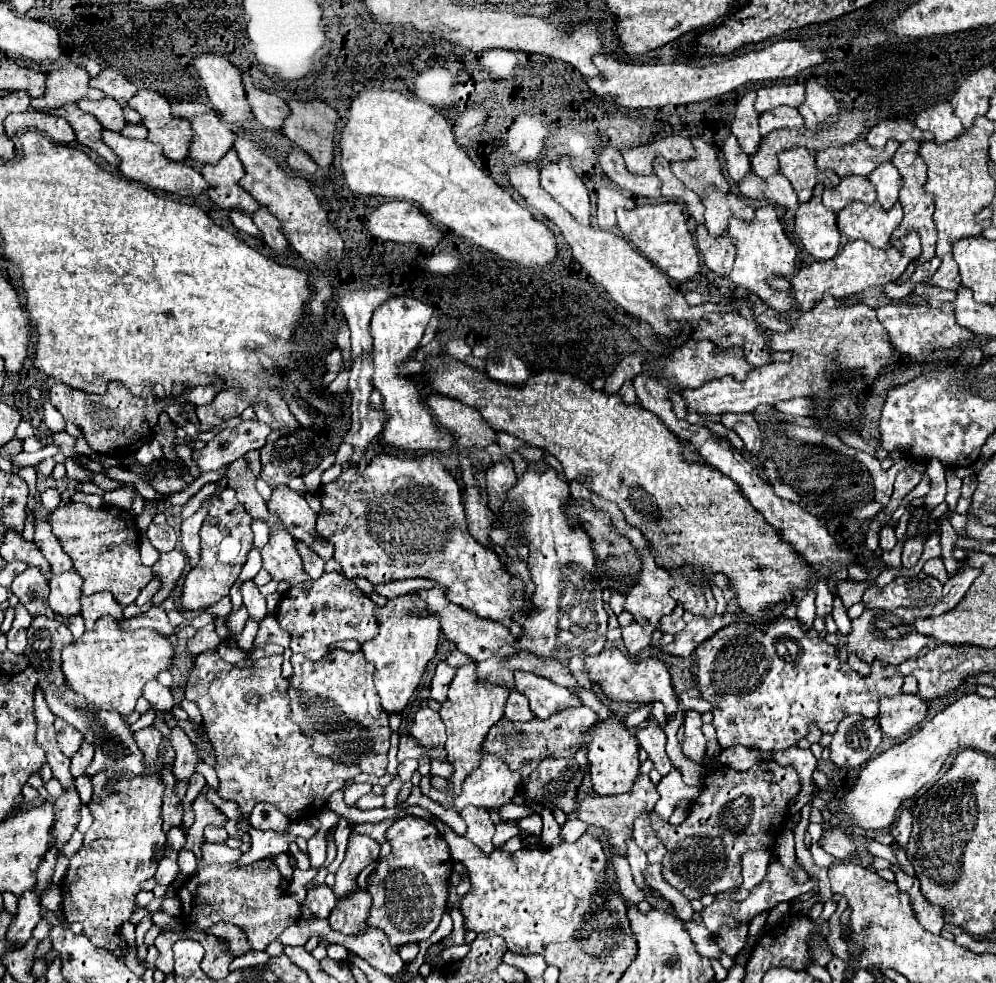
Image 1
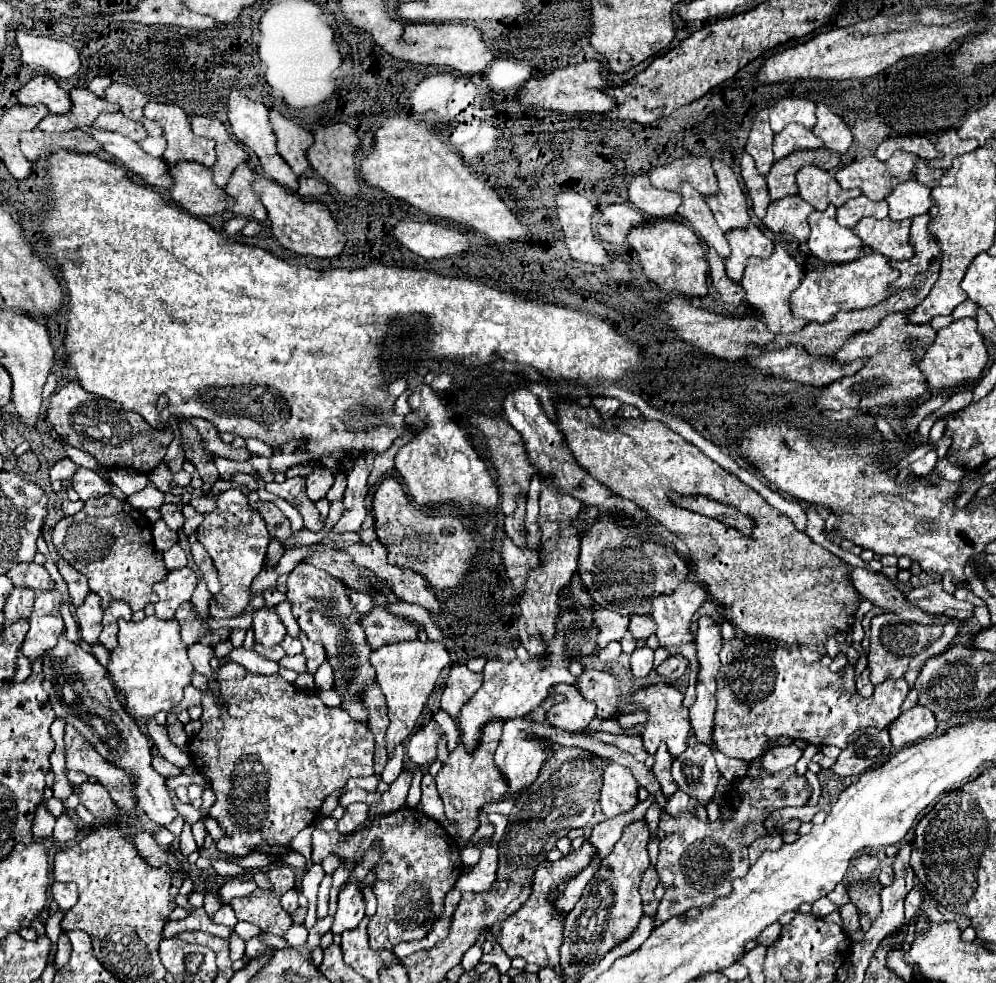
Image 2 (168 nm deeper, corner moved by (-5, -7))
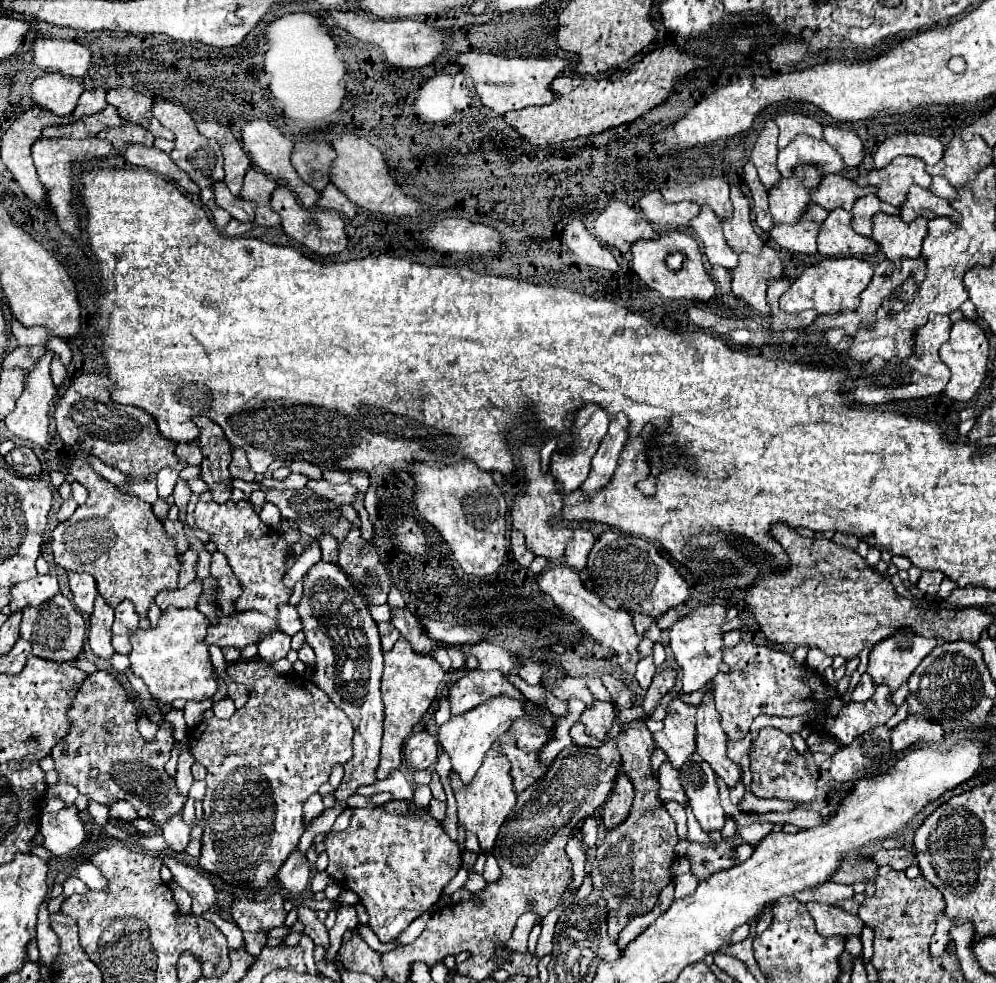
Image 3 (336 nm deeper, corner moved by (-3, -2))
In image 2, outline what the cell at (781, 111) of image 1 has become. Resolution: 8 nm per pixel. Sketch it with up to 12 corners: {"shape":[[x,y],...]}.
{"shape":[[803,125],[775,135],[775,159],[801,149],[821,149],[823,141]]}

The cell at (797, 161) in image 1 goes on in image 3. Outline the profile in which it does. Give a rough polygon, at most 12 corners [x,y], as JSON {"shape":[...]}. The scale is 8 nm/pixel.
{"shape":[[841,174],[823,176],[811,202],[825,210],[851,210],[871,186],[857,186]]}

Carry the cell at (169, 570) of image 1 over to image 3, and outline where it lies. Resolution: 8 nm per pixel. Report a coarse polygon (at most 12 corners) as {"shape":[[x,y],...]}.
{"shape":[[201,580],[185,588],[159,592],[155,604],[161,610],[197,608]]}

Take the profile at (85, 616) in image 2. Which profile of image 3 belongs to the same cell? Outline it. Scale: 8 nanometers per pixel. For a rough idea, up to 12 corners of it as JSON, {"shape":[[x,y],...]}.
{"shape":[[97,596],[89,618],[89,646],[101,658],[113,656],[113,608]]}

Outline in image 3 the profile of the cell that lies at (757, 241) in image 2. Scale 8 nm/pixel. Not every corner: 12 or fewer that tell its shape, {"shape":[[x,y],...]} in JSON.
{"shape":[[775,248],[739,254],[733,294],[769,314],[767,282],[783,274]]}

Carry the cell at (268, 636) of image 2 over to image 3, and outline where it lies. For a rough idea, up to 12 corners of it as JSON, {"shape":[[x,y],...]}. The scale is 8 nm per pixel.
{"shape":[[281,630],[261,634],[257,648],[267,662],[285,658],[291,636]]}

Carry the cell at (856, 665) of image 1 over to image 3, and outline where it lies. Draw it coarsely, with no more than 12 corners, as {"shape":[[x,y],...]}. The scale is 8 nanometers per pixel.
{"shape":[[865,672],[851,698],[865,702],[873,696],[875,684]]}

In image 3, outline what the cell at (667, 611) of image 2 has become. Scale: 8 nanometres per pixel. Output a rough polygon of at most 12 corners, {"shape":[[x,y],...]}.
{"shape":[[701,604],[669,628],[685,694],[719,670],[727,608]]}

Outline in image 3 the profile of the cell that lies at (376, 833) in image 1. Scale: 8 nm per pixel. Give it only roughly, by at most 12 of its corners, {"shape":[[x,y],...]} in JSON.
{"shape":[[469,872],[463,888],[477,892],[485,886],[485,878],[477,872]]}

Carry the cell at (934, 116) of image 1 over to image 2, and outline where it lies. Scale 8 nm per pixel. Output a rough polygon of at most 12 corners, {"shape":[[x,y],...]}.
{"shape":[[955,131],[939,135],[935,147],[943,159],[931,167],[949,169],[953,157],[975,151],[975,139],[963,141]]}

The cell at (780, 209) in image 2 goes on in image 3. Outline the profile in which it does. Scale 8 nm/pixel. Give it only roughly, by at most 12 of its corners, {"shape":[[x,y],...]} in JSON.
{"shape":[[811,202],[797,224],[775,224],[769,236],[791,252],[815,254],[827,214]]}

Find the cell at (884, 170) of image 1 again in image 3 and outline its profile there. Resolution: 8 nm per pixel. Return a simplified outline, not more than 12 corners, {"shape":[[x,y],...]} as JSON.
{"shape":[[917,184],[901,204],[901,220],[935,218],[957,212],[947,200]]}

